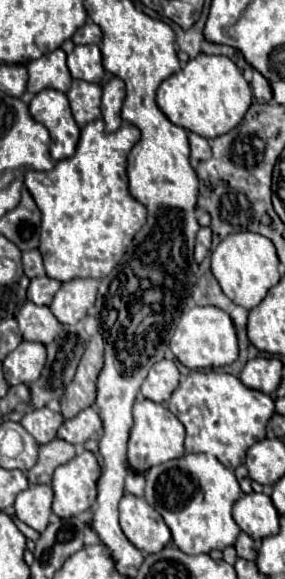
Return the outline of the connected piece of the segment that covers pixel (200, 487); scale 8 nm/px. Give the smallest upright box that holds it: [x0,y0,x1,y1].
[143,454,241,554]

